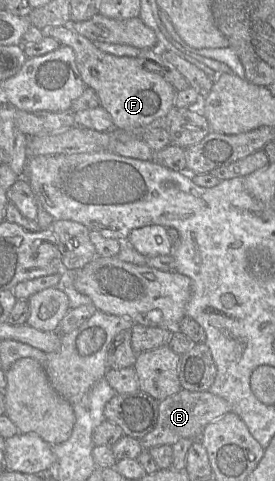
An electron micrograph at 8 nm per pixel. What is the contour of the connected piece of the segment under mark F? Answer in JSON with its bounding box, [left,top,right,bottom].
[43,25,175,131]

